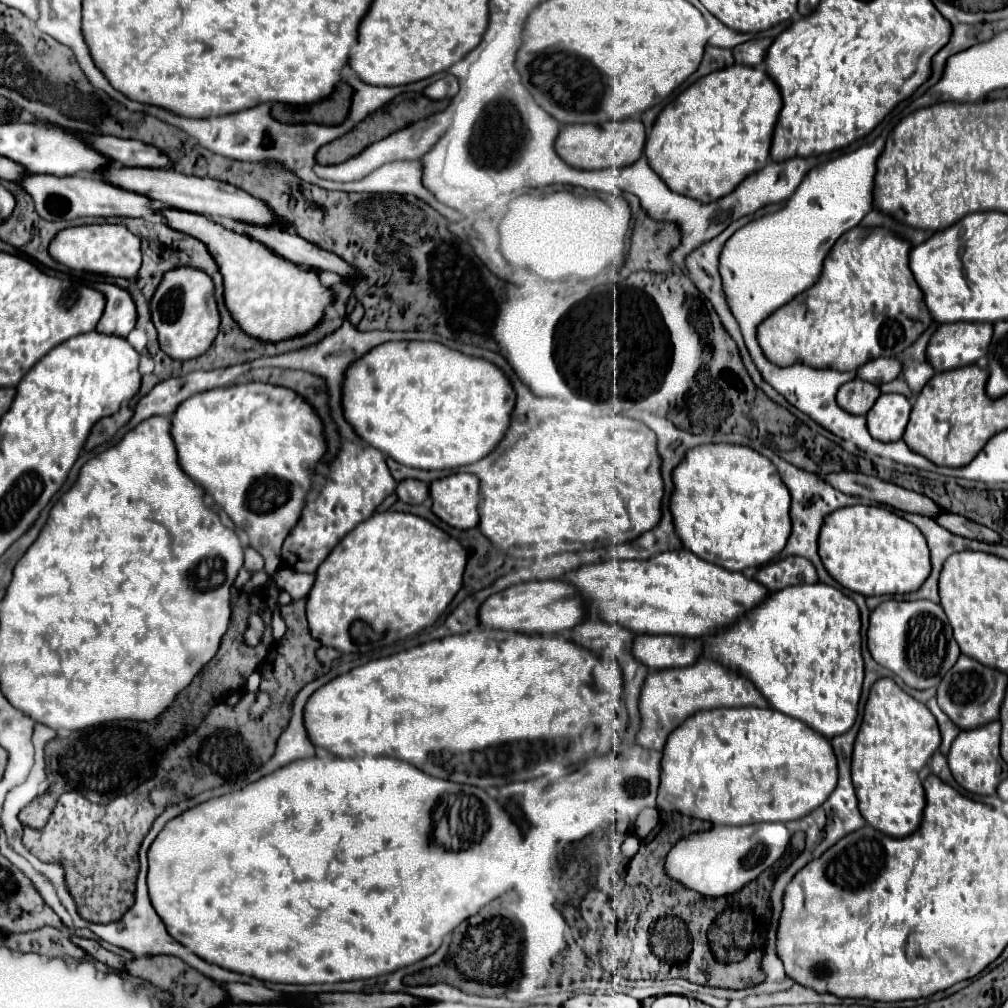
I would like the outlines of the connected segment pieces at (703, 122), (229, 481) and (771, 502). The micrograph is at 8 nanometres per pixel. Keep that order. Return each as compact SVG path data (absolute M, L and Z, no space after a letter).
M732 64L686 88L656 120L644 154L666 186L698 202L714 202L768 164L782 96L764 66Z
M248 382L248 384L234 384L228 388L214 388L214 390L206 390L202 394L196 394L194 398L188 398L186 402L182 402L182 406L178 406L178 410L172 416L172 438L176 442L176 450L178 450L178 460L182 470L196 482L200 484L208 494L214 496L216 504L226 510L226 514L234 520L236 526L244 528L248 532L248 536L252 538L252 546L262 554L262 556L280 556L280 548L282 542L286 538L286 534L290 532L292 526L296 526L302 506L306 504L306 496L310 492L310 474L314 476L316 464L322 460L322 456L326 454L326 436L324 436L324 426L314 410L314 406L310 402L306 402L300 394L296 394L290 388L284 386L272 386L272 384L262 384L262 382Z
M702 444L692 448L684 462L674 470L670 512L674 516L678 538L690 552L726 570L742 572L744 568L762 566L774 560L784 550L792 530L790 502L790 490L782 482L778 468L766 456L740 444Z

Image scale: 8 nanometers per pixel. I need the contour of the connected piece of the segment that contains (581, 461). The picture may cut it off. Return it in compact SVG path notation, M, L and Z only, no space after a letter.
M560 414L540 422L484 474L478 528L514 558L546 558L560 552L594 550L610 544L614 538L616 544L632 542L632 538L652 530L662 518L664 482L660 468L656 434L644 422L624 414Z

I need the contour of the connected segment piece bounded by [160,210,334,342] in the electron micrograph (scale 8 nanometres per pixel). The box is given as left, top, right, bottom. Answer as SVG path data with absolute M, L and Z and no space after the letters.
M162 210L160 214L170 228L202 240L210 254L214 254L224 280L224 304L240 330L252 338L282 342L302 336L320 324L326 306L334 302L334 292L320 284L314 270L302 270L298 264L282 260L268 246L254 242L254 238L192 212Z

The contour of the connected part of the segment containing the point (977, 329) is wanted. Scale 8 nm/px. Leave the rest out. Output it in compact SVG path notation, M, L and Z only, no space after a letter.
M988 322L942 324L930 340L928 358L936 372L976 364L988 352L994 326Z

